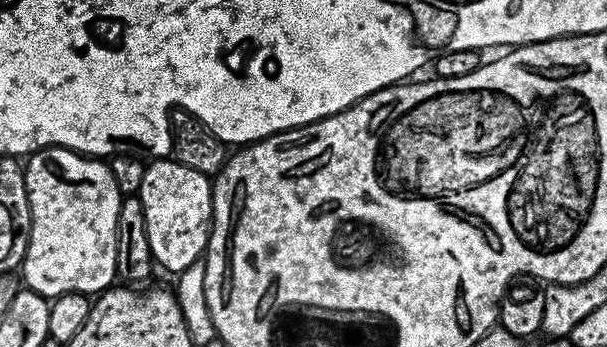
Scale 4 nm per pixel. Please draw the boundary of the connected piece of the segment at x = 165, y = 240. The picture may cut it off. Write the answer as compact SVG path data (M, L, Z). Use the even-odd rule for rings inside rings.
M154 160L146 167L137 197L142 202L147 240L157 265L159 262L177 276L205 255L212 225L212 182L207 175L177 160Z

